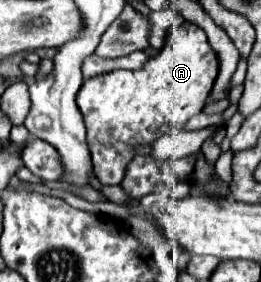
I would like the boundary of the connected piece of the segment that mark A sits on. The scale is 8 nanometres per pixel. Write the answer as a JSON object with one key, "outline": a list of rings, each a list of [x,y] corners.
{"outline":[[[185,21],[182,26],[168,30],[164,48],[156,56],[148,58],[140,70],[112,70],[86,80],[76,96],[76,102],[86,122],[86,142],[92,154],[96,178],[102,184],[120,184],[128,162],[134,158],[134,146],[152,144],[156,138],[166,134],[170,126],[178,124],[182,128],[188,118],[200,114],[218,76],[218,68],[218,56],[206,38],[206,32],[196,24]]]}

